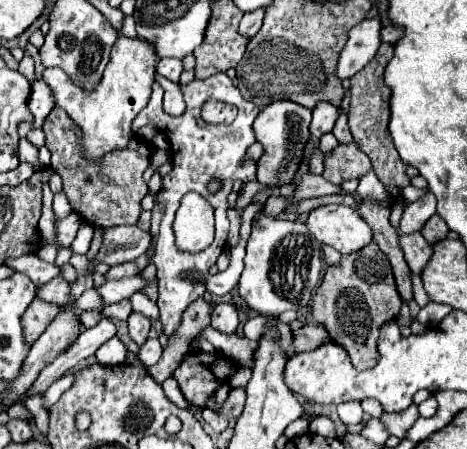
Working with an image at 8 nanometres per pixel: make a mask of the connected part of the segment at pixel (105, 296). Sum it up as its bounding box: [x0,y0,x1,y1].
[96,276,146,307]

